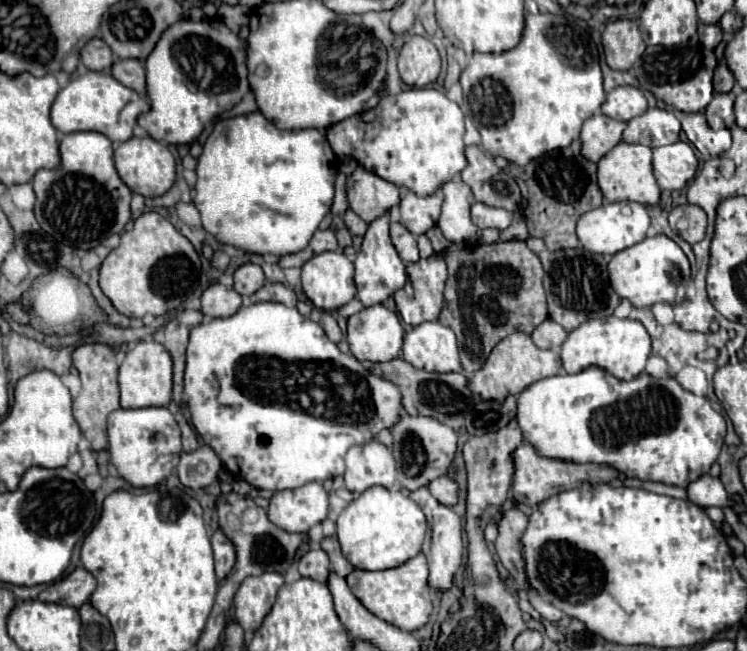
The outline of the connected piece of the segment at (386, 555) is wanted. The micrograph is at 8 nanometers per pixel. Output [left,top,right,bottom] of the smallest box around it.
[337,487,427,571]

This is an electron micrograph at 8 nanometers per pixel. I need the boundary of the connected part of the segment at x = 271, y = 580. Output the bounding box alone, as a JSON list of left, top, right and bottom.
[233,573,281,633]

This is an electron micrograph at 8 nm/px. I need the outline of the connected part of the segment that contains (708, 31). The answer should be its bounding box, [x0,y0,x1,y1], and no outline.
[699,23,723,49]

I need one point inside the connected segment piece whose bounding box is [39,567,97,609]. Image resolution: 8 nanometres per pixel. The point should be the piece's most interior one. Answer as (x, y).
(74, 589)

